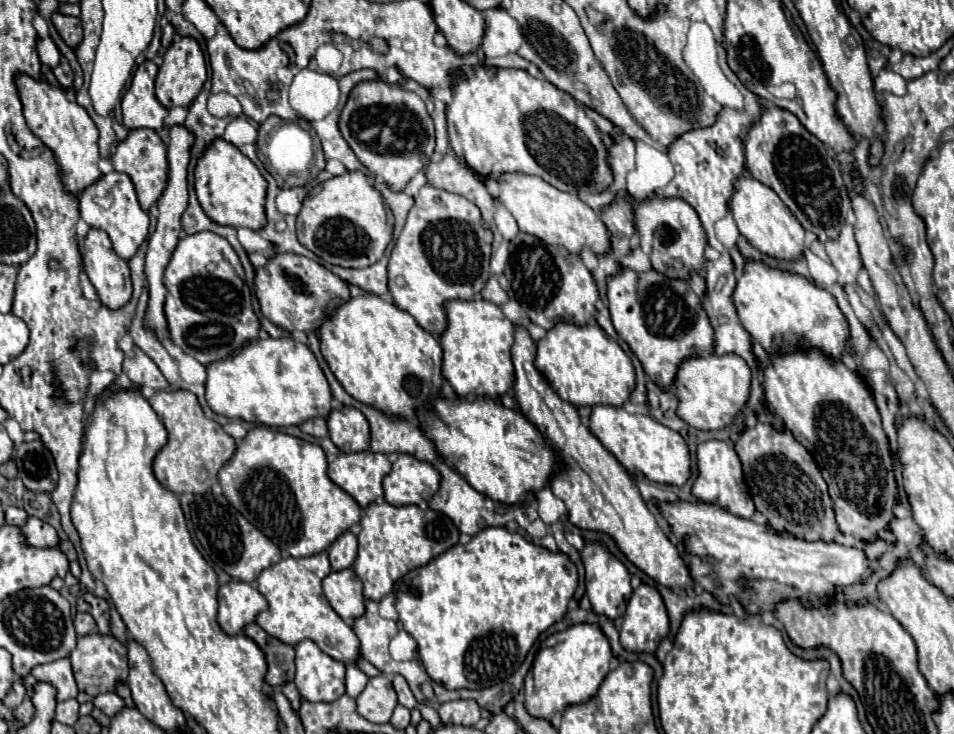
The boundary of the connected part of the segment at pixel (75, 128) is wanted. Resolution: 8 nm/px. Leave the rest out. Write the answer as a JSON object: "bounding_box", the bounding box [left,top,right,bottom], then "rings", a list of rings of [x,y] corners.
{"bounding_box":[15,75,101,195],"rings":[[[17,75],[15,85],[19,91],[21,103],[23,103],[23,113],[25,113],[29,129],[55,153],[59,169],[63,173],[65,187],[79,195],[87,185],[91,185],[93,181],[101,177],[101,171],[97,167],[99,131],[93,119],[79,103],[71,103],[63,89],[53,87],[51,83],[43,79],[33,79],[29,75]]]}

